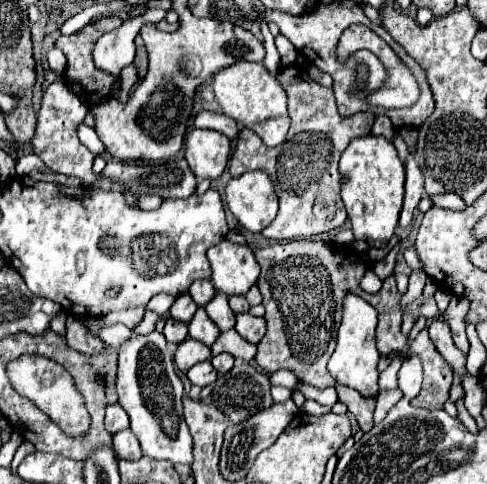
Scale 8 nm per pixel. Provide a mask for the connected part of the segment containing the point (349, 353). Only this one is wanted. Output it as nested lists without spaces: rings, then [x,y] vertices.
[[[347,292],[345,300],[343,300],[341,326],[337,332],[337,346],[329,360],[329,372],[337,384],[355,388],[363,396],[377,396],[377,392],[379,392],[379,388],[377,388],[379,352],[375,348],[375,328],[377,328],[375,308],[369,302],[365,302],[363,298],[359,298],[357,294]]]

